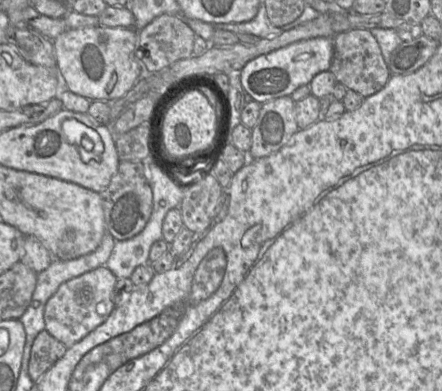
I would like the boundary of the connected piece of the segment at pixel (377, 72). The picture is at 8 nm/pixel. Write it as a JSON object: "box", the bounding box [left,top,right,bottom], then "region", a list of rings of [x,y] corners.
{"box":[329,29,390,98],"region":[[[351,29],[333,37],[333,56],[329,71],[336,82],[359,93],[364,98],[382,89],[390,78],[390,71],[379,44],[367,29]]]}

